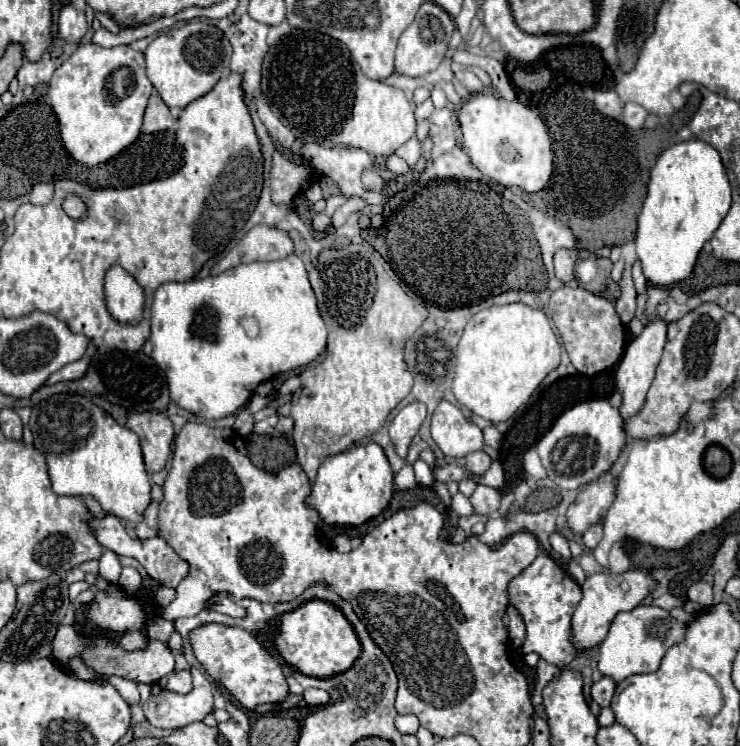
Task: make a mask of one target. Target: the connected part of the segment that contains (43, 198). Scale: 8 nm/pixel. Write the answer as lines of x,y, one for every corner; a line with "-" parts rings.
36,184
30,192
32,204
48,204
54,194
54,184

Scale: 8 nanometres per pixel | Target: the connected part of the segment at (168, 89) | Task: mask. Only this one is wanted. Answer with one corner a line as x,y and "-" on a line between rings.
190,22
182,28
172,28
156,36
144,56
148,78
166,106
186,108
190,102
210,92
220,78
228,76
232,48
222,32
218,32
214,26
204,22

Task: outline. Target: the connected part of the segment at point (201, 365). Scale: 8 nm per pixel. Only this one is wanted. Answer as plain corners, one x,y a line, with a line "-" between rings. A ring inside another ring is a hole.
290,254
284,260
240,264
220,276
162,284
154,292
150,342
154,346
152,360
166,372
172,400
196,416
220,420
246,406
260,382
314,362
326,350
326,326
318,314
316,296
308,282
306,268
296,254
-
202,306
210,306
216,312
216,342
192,334
196,312

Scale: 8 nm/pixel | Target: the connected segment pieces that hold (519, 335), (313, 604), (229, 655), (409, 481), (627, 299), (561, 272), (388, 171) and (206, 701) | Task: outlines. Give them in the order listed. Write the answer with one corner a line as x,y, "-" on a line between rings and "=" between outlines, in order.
516,302
492,306
472,316
460,338
456,358
456,376
452,382
456,400
484,420
498,424
526,404
540,382
558,368
560,344
542,310
=
310,600
294,612
282,614
280,622
278,636
274,638
276,656
302,674
328,678
348,670
360,656
362,648
356,632
350,628
350,622
342,616
342,612
338,612
338,608
324,600
=
206,624
190,632
190,642
206,672
214,680
220,680
220,684
242,704
242,708
254,710
258,704
274,704
288,696
288,684
278,666
278,660
246,630
228,628
222,624
=
406,462
406,464
400,468
400,472
396,472
394,482
396,482
396,488
398,488
398,490
408,490
408,488
414,488
414,486
416,486
414,468
412,468
410,462
=
630,264
624,266
624,274
620,280
622,294
616,300
616,312
624,324
628,324
634,318
634,310
636,310
636,290
634,290
634,282
630,276
630,268
632,268
=
558,250
554,254
554,270
556,270
556,278
562,280
564,284
574,280
574,268
578,262
578,250
=
390,156
388,158
388,166
382,170
382,178
384,180
392,180
392,178
404,174
404,172
408,172
408,164
398,156
=
192,666
192,680
194,690
186,696
162,690
144,702
144,716
154,728
178,730
192,722
204,720
212,712
212,684
196,666

